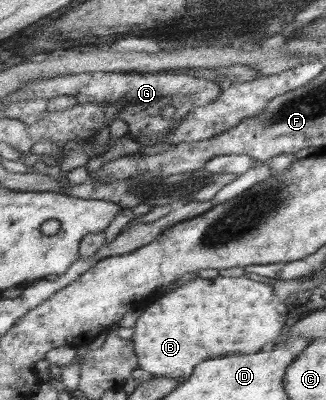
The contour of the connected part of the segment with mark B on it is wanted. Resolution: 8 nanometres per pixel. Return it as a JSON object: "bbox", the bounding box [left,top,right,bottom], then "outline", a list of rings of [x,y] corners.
{"bbox":[131,276,287,383],"outline":[[[250,276],[195,277],[142,308],[131,338],[137,366],[178,383],[193,372],[197,362],[231,356],[233,352],[253,354],[263,344],[277,341],[287,318],[287,308],[273,293],[271,284]]]}

